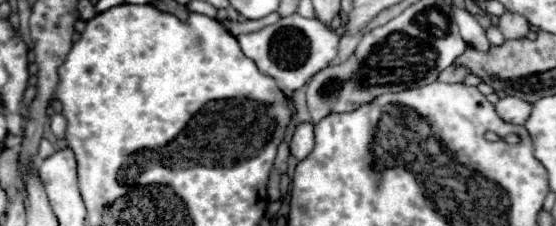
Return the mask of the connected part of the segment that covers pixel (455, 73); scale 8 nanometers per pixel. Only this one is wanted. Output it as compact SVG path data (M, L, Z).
M451 64L449 68L445 68L441 74L439 74L439 82L447 82L447 84L457 84L461 82L463 78L467 76L467 70L461 70L461 66L457 64Z

